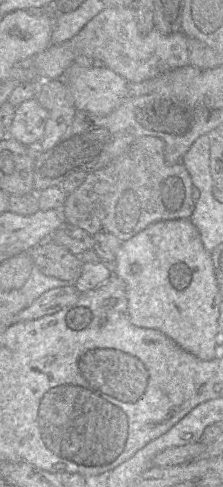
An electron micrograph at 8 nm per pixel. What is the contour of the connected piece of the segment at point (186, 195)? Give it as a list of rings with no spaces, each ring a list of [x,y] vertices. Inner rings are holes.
[[[143,136],[136,139],[124,154],[108,166],[88,173],[84,182],[66,196],[62,207],[65,222],[85,230],[91,236],[98,232],[109,232],[125,242],[153,223],[189,219],[195,208],[191,176],[181,161],[172,165],[166,163],[164,151],[165,143],[162,139]]]

